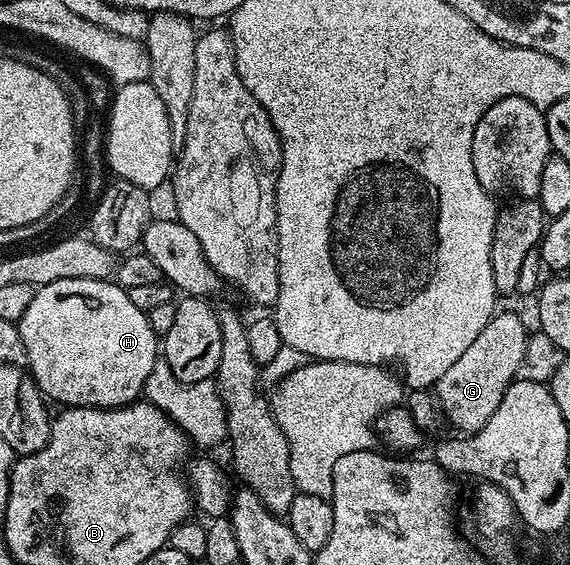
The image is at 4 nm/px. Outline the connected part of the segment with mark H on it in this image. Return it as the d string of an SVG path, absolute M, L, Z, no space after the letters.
M66 279L65 281L47 283L44 287L36 290L33 301L29 301L29 309L25 309L25 313L20 317L17 326L21 333L25 363L29 368L31 378L35 380L39 390L52 404L59 403L58 405L63 407L124 407L126 403L136 402L142 396L145 381L149 377L153 365L157 362L157 336L149 325L147 312L137 309L137 305L133 305L133 301L129 301L127 291L114 281Z

